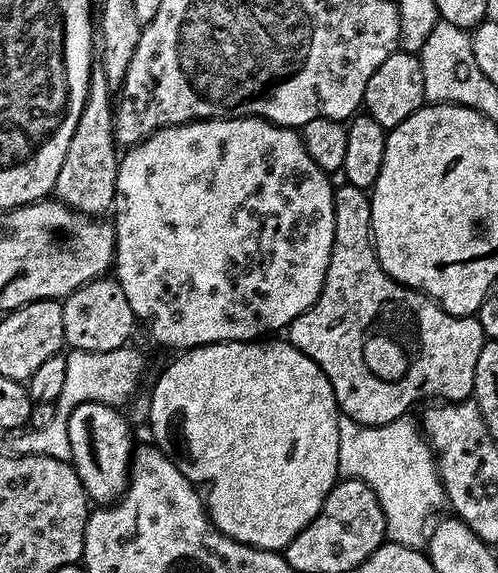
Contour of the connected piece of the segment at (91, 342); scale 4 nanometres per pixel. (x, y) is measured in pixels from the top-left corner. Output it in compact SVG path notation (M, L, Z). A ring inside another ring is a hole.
M116 277L92 279L61 303L65 342L74 351L110 351L126 346L133 335L135 316L127 302L127 293Z

